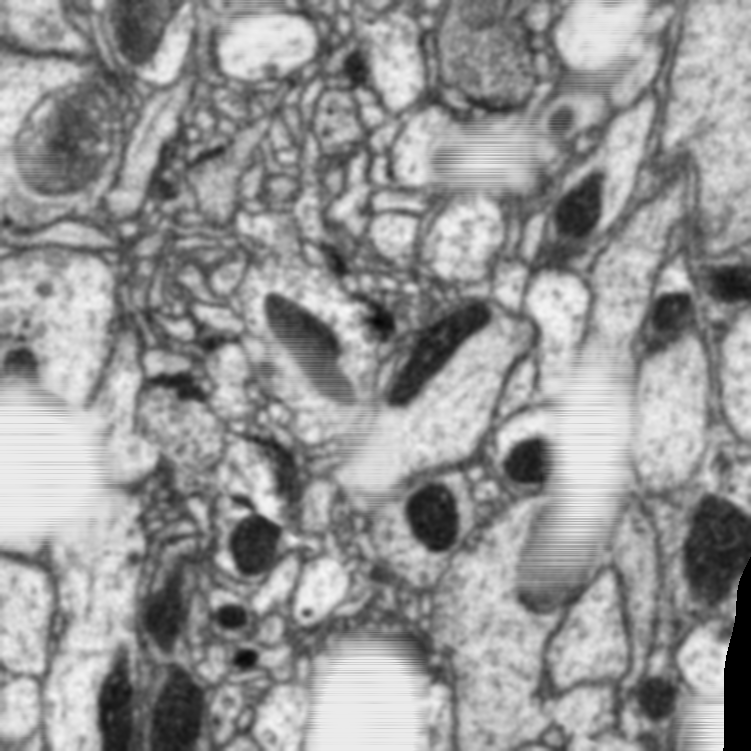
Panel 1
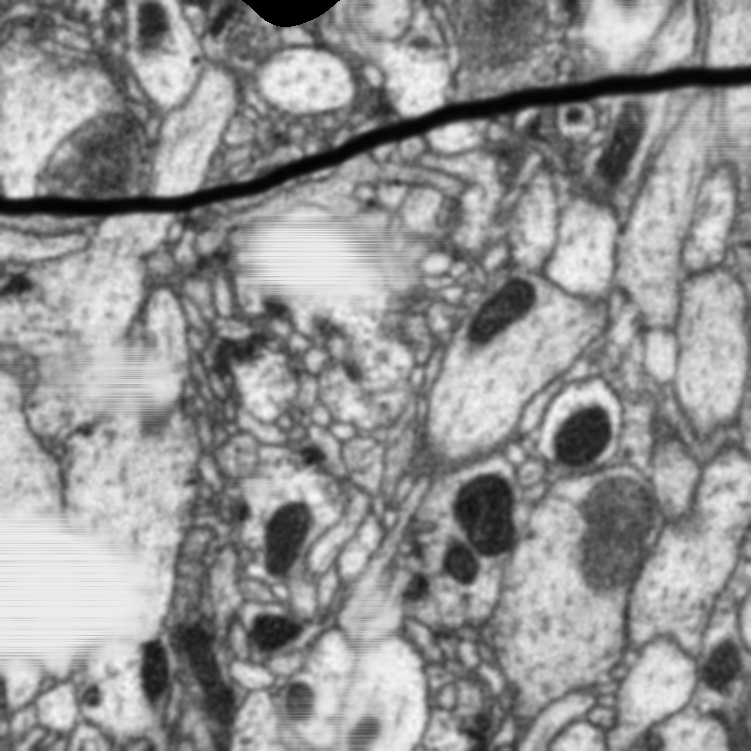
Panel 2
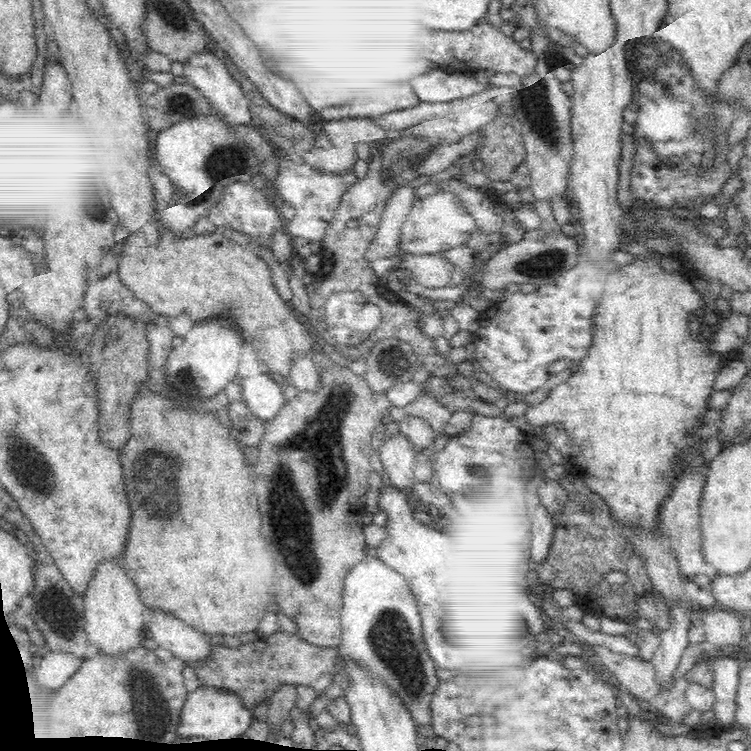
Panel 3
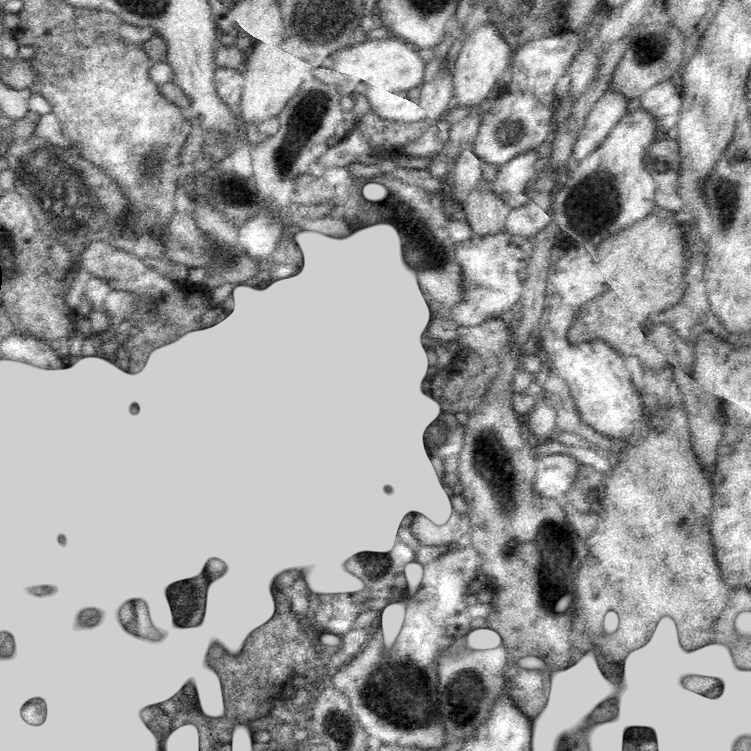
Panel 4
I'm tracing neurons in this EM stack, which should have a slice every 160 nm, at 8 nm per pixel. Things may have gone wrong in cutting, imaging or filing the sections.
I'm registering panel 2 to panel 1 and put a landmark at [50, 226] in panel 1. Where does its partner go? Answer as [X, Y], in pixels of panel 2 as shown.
[75, 242]

